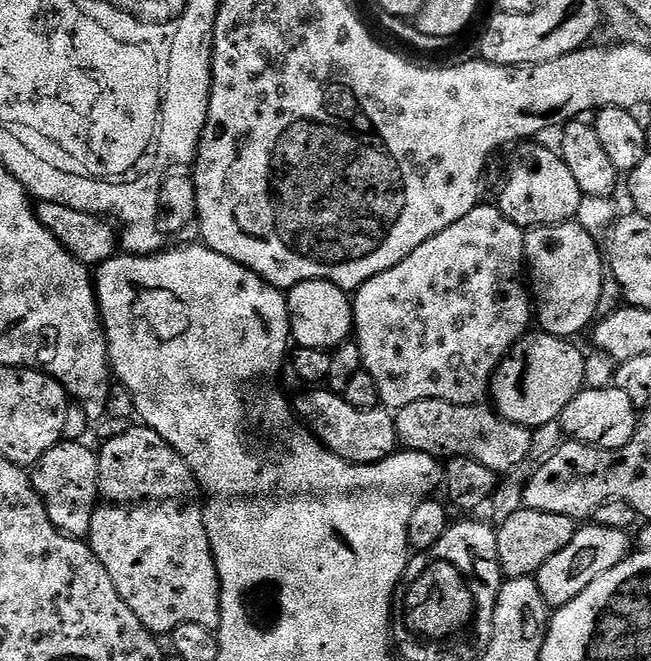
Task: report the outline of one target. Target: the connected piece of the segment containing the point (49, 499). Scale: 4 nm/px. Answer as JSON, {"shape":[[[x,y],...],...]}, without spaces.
{"shape":[[[61,442],[44,453],[31,469],[30,479],[40,495],[50,522],[60,532],[77,538],[87,537],[100,494],[100,457],[84,442]]]}

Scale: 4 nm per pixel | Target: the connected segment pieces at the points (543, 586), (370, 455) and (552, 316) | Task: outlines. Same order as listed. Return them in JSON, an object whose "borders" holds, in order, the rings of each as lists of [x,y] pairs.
{"borders":[[[[591,522],[585,524],[585,528],[584,525],[577,527],[574,538],[570,538],[570,546],[558,550],[558,554],[549,558],[546,566],[535,574],[536,585],[538,590],[542,590],[542,598],[548,603],[549,609],[561,608],[578,598],[578,594],[582,594],[582,590],[586,590],[594,578],[602,578],[606,570],[614,570],[614,566],[618,566],[618,562],[625,560],[633,551],[634,540],[628,532],[610,530]]],[[[324,386],[304,391],[308,392],[294,400],[294,412],[299,423],[338,458],[348,464],[377,464],[398,451],[400,439],[396,433],[396,418],[389,409],[350,406],[339,391]]],[[[569,222],[555,224],[552,228],[533,228],[525,235],[524,258],[526,276],[530,281],[530,296],[534,301],[534,316],[538,324],[540,320],[539,327],[552,336],[576,338],[584,327],[585,329],[589,327],[590,320],[597,319],[596,311],[604,300],[606,260],[602,255],[601,245],[600,248],[596,245],[596,240],[591,234],[593,235],[583,223]]]]}

